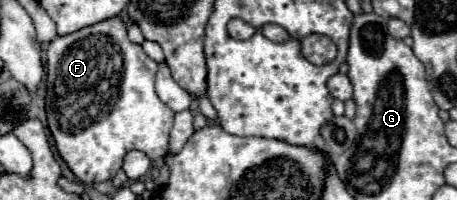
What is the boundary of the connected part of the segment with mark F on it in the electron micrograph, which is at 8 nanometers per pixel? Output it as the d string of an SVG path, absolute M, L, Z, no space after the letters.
M118 16L66 36L56 36L50 42L46 56L48 56L48 78L46 78L48 128L56 140L62 160L84 184L98 184L104 180L112 180L114 174L122 168L122 160L130 150L142 150L150 160L166 156L174 112L158 98L154 90L154 76L158 64L144 54L142 46L136 46L128 40L126 24Z

